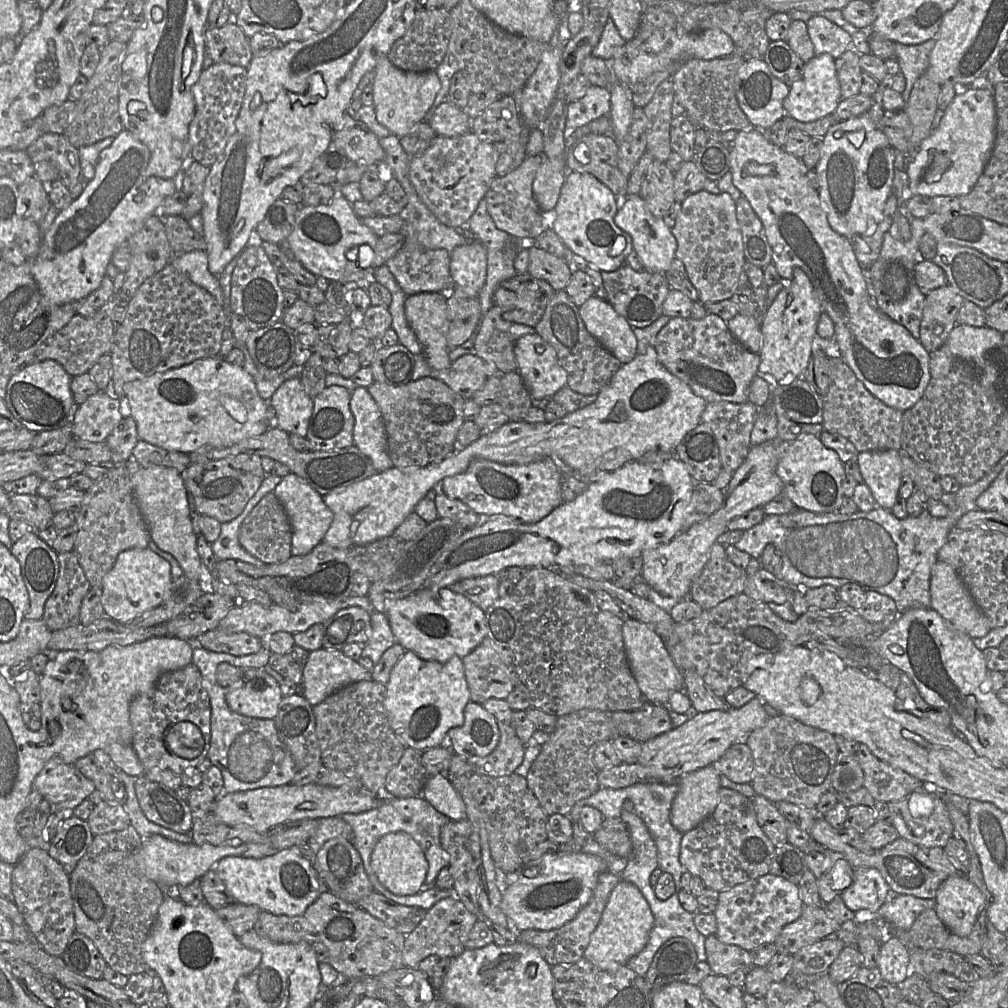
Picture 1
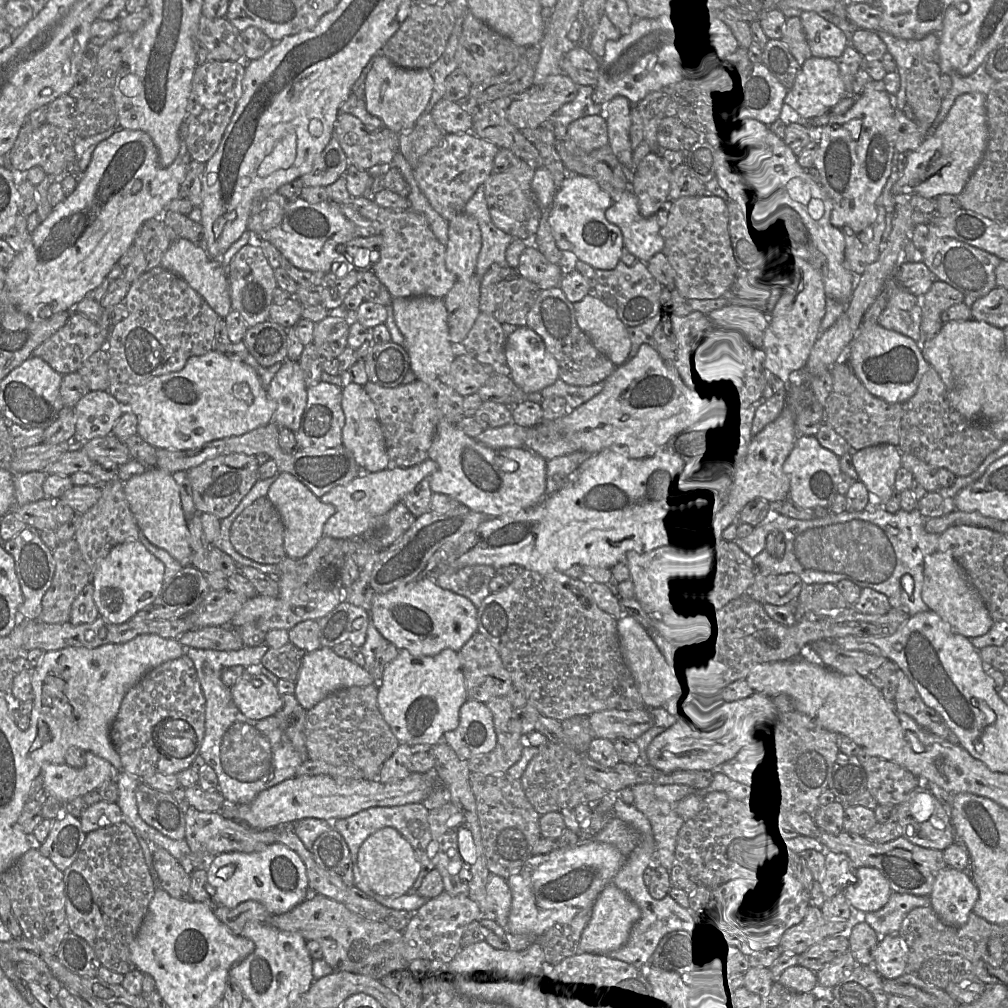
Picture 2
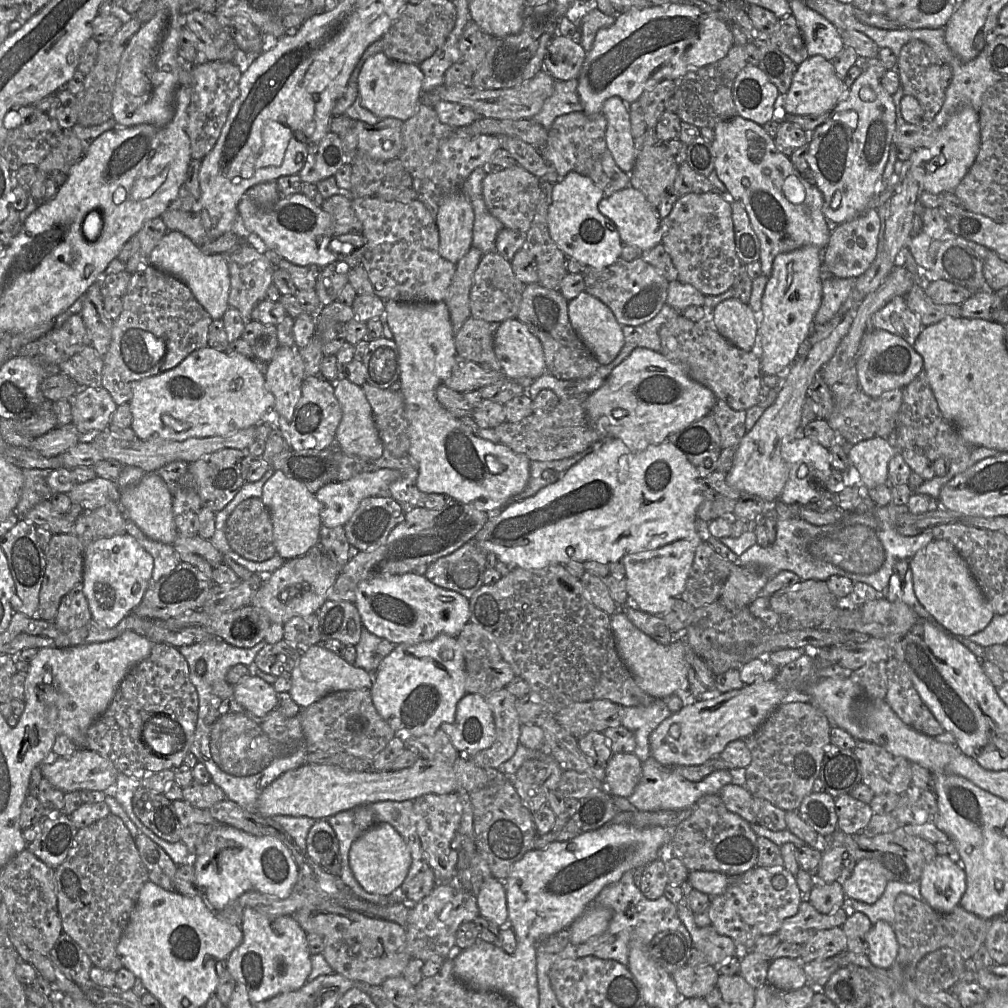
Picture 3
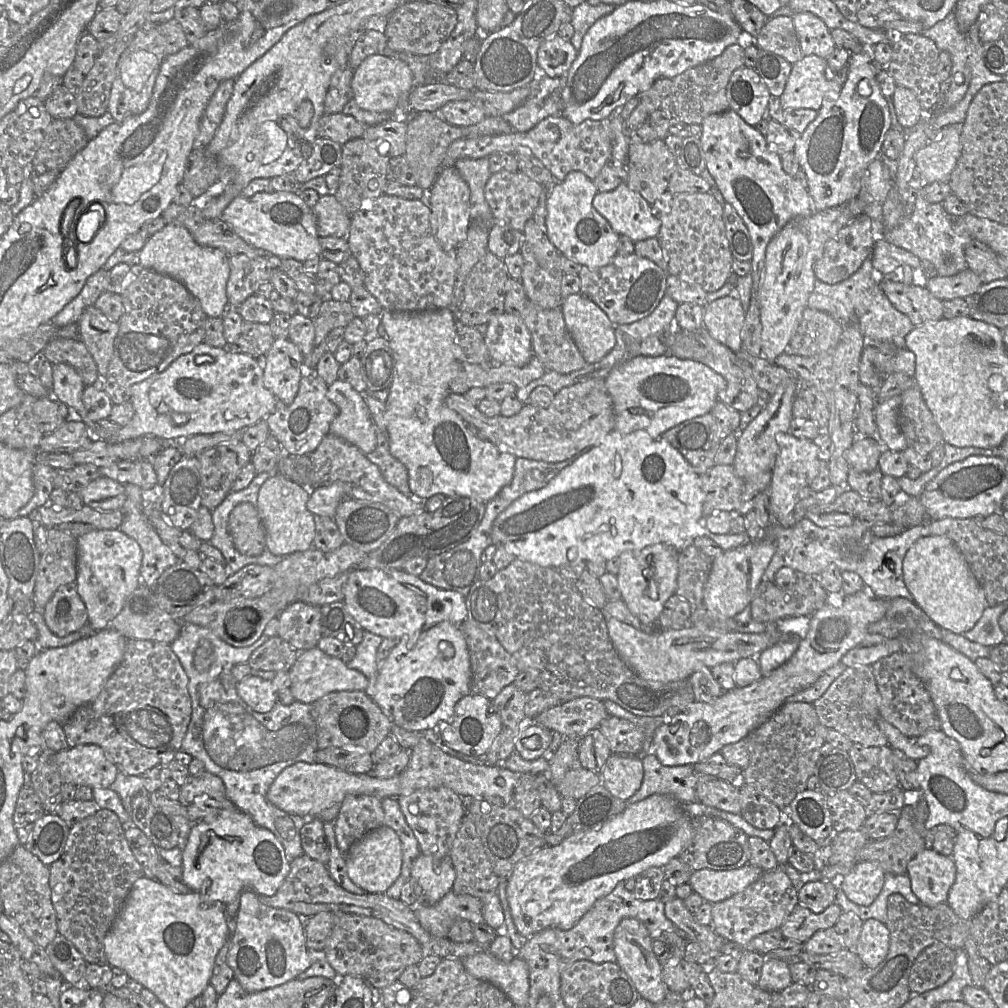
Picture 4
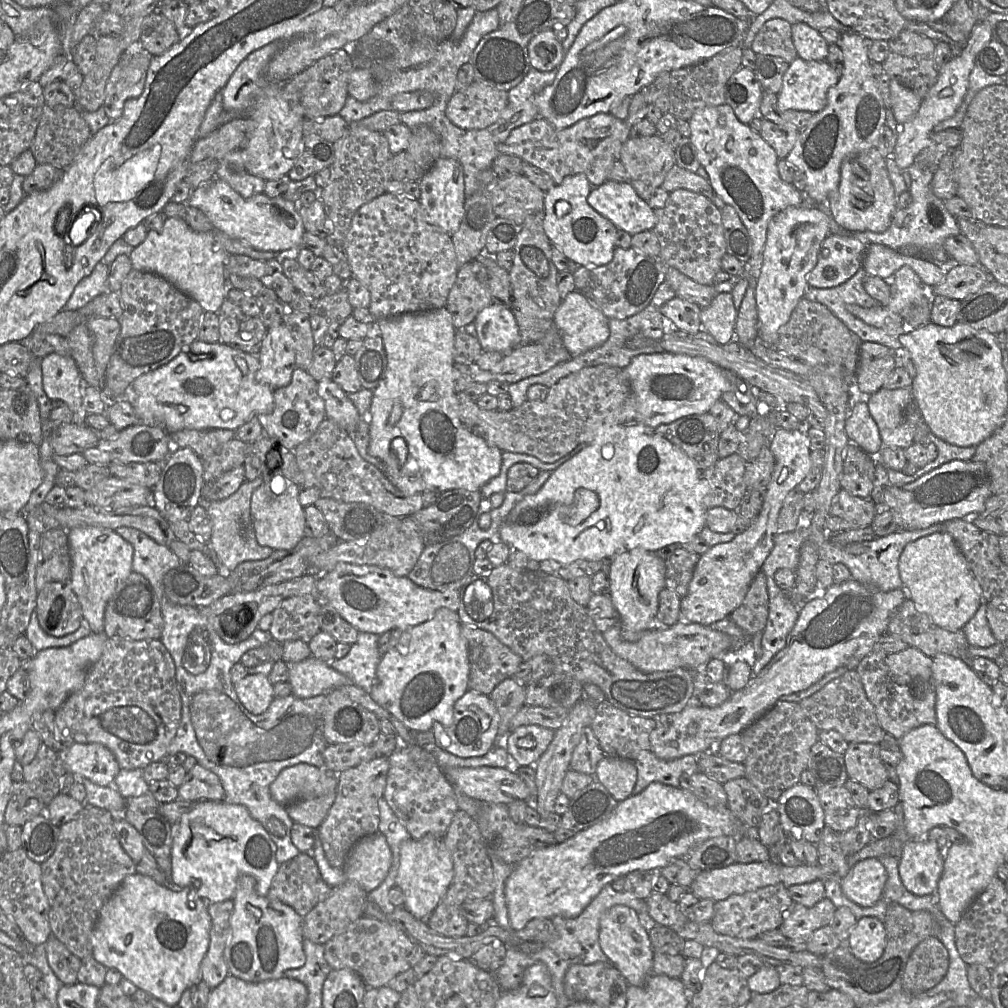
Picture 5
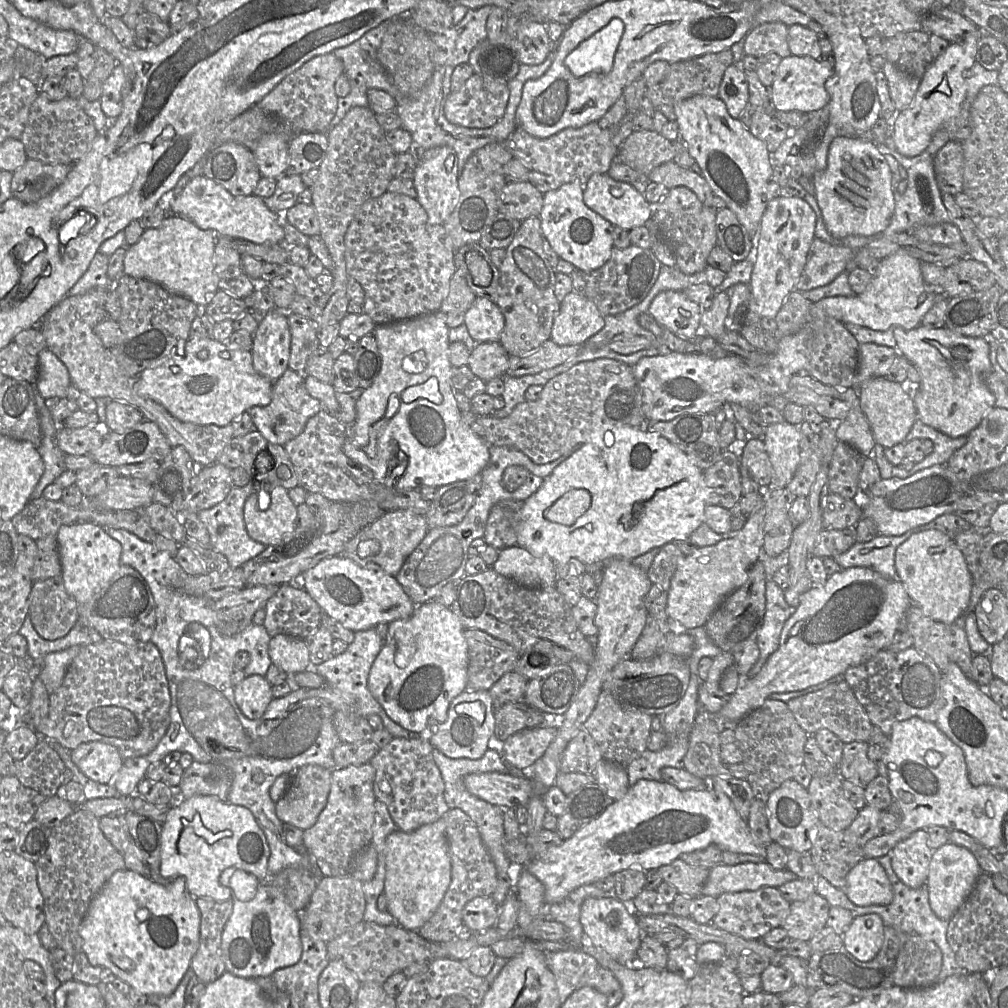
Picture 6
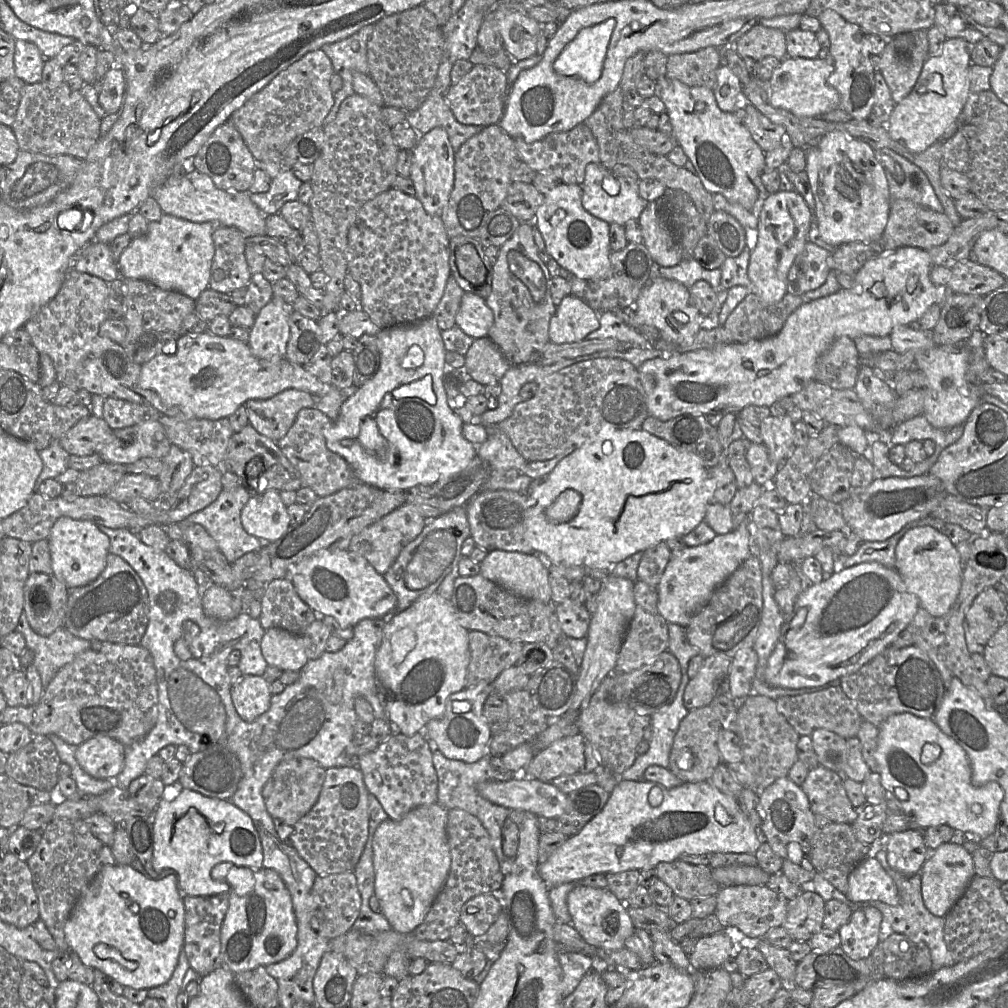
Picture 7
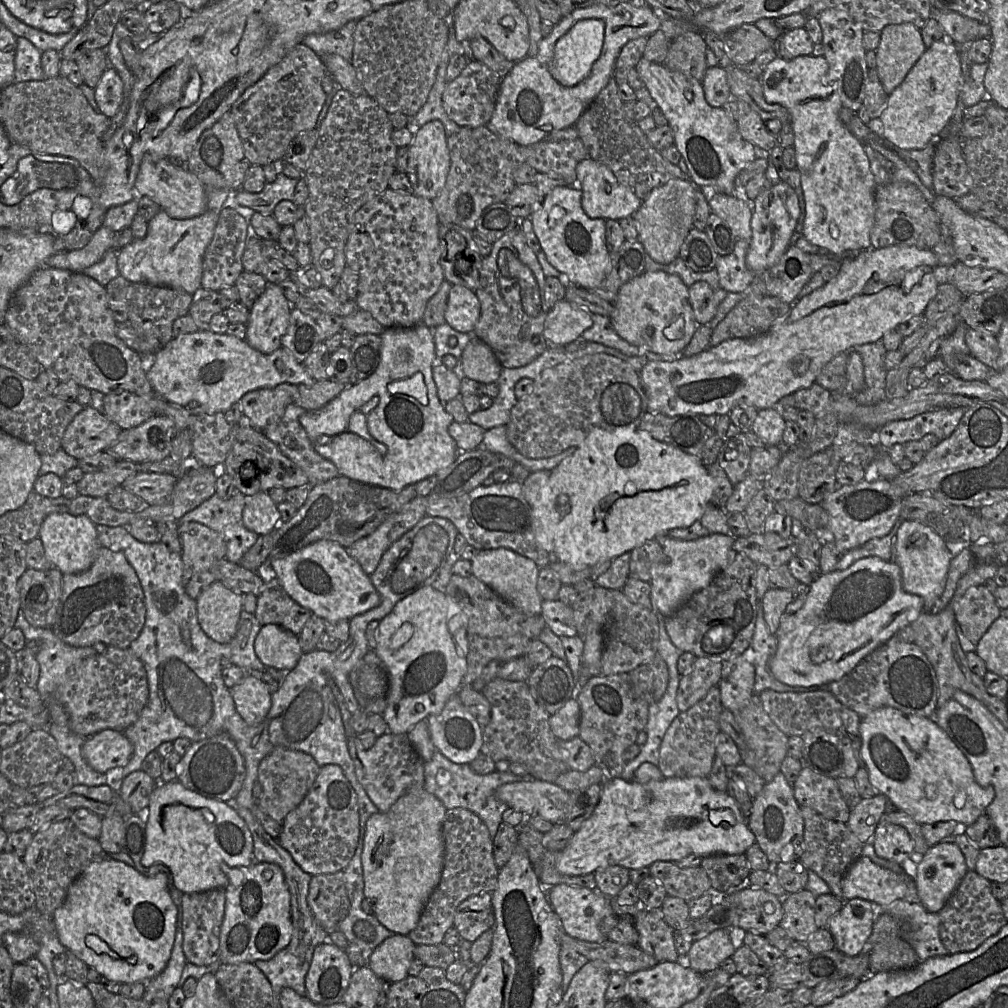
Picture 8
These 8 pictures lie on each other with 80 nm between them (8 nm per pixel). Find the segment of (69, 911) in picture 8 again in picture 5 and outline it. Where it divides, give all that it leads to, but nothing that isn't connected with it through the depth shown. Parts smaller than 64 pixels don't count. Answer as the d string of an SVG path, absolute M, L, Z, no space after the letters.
M138 872L129 875L122 881L117 890L107 900L99 913L98 920L91 936L93 957L107 969L115 969L119 971L123 975L123 978L132 982L138 989L151 994L154 998L162 1001L168 1006L175 1006L180 1001L185 990L190 989L201 981L200 964L209 947L211 929L211 918L208 913L207 903L207 900L198 896L193 888L182 888L179 891L173 891L158 884L152 878Z

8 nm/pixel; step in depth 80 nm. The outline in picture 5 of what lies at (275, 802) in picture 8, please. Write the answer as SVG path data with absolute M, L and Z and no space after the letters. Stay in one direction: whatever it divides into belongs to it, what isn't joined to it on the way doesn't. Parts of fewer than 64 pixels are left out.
M331 792L310 800L295 801L285 809L294 823L317 829L326 818L335 800L335 794Z

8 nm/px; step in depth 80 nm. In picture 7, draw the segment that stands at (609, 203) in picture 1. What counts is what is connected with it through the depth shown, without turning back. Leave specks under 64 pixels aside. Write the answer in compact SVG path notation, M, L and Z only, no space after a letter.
M560 183L544 197L535 215L535 225L541 232L548 253L572 275L581 279L596 279L609 266L610 224L591 215L582 205L583 190L579 184Z

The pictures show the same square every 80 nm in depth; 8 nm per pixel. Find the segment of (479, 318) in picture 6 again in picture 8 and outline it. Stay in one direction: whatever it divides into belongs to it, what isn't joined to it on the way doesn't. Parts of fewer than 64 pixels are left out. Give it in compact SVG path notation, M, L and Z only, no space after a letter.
M464 286L451 287L445 312L446 324L456 331L473 333L480 313L481 305L475 292Z

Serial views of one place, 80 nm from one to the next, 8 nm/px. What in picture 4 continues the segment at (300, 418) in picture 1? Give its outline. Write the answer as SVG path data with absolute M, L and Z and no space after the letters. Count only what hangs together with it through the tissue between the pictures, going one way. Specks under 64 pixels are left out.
M277 338L262 356L262 364L265 387L277 400L285 405L292 404L305 372L299 348L288 338Z

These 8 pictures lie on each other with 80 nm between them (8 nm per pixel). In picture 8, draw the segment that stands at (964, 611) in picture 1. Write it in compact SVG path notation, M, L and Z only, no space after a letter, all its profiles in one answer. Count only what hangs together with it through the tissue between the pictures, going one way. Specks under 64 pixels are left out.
M905 520L893 539L893 558L901 569L904 590L922 597L925 611L930 611L944 592L953 558L946 546L946 540L919 521Z

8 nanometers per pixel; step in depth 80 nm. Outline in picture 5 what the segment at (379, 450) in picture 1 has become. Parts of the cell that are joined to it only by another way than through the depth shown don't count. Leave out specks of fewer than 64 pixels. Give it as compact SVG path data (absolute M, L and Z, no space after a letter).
M332 380L319 381L317 390L325 403L326 418L348 434L354 432L360 422L360 415L348 394Z

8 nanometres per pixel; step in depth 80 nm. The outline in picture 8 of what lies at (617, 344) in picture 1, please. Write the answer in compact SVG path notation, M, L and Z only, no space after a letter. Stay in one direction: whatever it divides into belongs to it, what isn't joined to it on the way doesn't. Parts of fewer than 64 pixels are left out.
M562 299L550 309L543 333L548 347L566 346L582 340L582 333L592 325L592 315L586 309Z

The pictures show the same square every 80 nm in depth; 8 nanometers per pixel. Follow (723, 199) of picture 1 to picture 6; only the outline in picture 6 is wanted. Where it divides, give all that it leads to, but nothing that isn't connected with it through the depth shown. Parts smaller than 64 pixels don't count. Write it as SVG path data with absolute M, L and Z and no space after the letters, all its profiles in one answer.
M684 186L669 189L667 195L654 206L651 221L655 230L672 248L676 256L676 266L685 274L695 274L708 266L707 258L718 245L716 235L716 211L705 206L696 194Z

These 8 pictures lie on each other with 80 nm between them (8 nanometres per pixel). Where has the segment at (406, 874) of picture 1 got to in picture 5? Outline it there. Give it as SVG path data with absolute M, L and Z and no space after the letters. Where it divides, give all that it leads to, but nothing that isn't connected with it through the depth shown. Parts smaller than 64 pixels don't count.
M377 832L354 846L346 862L345 876L368 893L382 884L391 865L392 852L386 837Z

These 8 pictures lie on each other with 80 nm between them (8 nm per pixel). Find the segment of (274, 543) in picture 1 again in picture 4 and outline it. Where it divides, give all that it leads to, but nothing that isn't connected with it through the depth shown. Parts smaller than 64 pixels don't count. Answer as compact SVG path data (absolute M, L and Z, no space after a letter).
M249 502L231 512L228 530L235 548L246 556L259 556L266 550L266 533L258 509Z

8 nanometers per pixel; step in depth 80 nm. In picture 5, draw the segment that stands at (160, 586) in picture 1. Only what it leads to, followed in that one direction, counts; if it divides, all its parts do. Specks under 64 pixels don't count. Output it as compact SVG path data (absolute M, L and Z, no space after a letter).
M77 527L66 531L71 557L69 582L91 632L101 634L104 632L104 612L108 601L117 587L133 571L133 546L115 530L103 527Z

